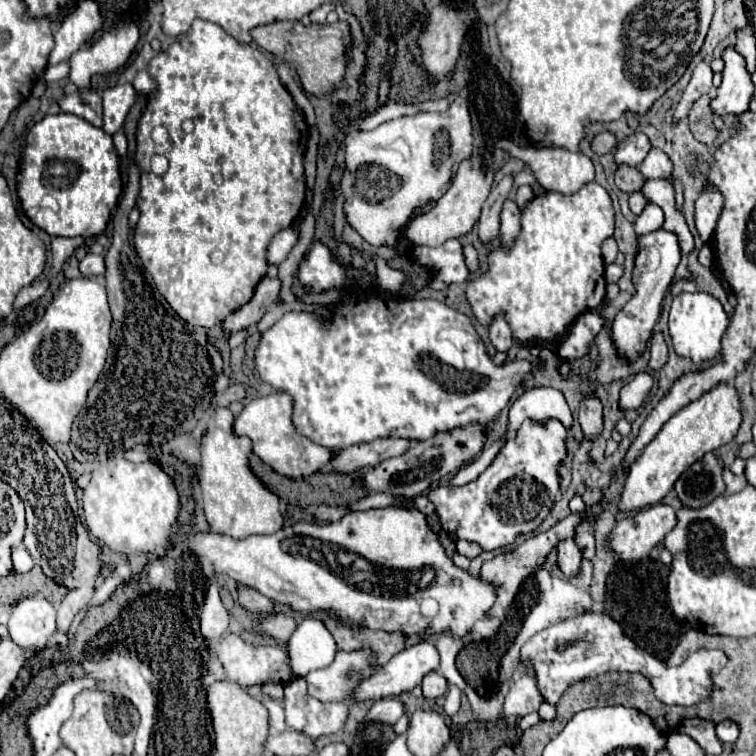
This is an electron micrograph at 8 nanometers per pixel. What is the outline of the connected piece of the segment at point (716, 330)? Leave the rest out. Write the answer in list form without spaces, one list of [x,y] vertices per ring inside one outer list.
[[[680,293],[672,301],[668,327],[676,353],[700,363],[720,355],[720,339],[728,327],[728,315],[720,301],[708,293]]]

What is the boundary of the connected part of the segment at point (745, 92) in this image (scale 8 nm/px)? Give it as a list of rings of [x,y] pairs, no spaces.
[[[728,45],[722,51],[722,59],[722,85],[718,87],[716,97],[710,105],[718,115],[740,115],[748,111],[748,103],[754,93],[754,83],[750,79],[750,71],[746,69],[744,57],[734,49],[734,45]]]

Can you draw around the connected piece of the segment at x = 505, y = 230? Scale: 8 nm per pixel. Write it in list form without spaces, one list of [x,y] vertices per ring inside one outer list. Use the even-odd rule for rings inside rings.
[[[506,201],[500,213],[500,243],[504,247],[512,245],[512,241],[520,233],[520,209],[514,201]]]

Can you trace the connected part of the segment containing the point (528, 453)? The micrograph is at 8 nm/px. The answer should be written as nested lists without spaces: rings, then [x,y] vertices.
[[[524,421],[492,461],[492,465],[464,487],[438,487],[430,491],[442,527],[456,539],[476,541],[484,551],[494,551],[514,543],[520,535],[530,535],[550,515],[560,495],[558,467],[568,455],[568,431],[560,421]]]

